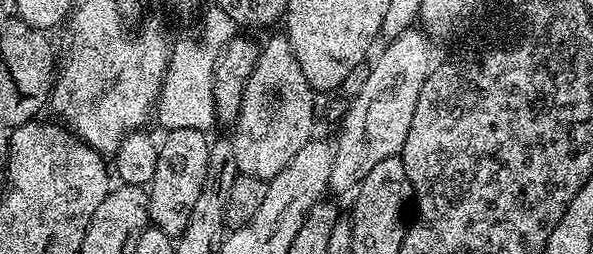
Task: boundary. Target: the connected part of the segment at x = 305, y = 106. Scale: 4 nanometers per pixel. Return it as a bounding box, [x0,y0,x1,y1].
[231,36,315,183]

